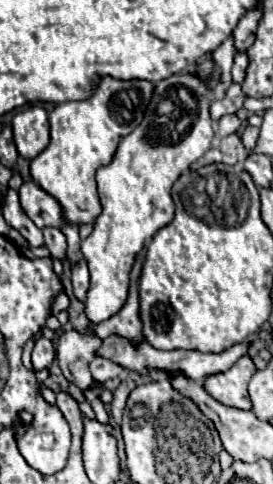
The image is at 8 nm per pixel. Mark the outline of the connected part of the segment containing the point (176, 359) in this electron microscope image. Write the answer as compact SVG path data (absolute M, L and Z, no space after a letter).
M106 337L100 351L98 351L98 355L110 357L114 363L118 363L126 369L134 369L134 371L184 371L188 377L194 377L198 383L202 383L210 373L222 373L222 371L230 369L230 365L234 365L234 361L238 361L246 353L248 353L246 343L236 343L220 353L200 353L200 351L186 351L186 349L160 351L160 349L154 349L150 343L142 343L138 349L134 349L130 345L130 341L126 341L124 337Z

